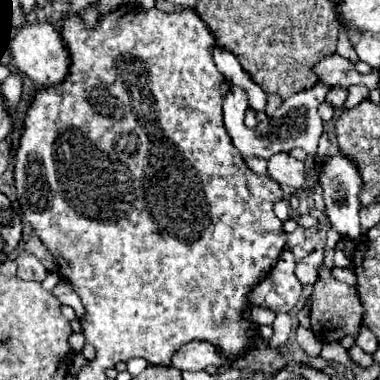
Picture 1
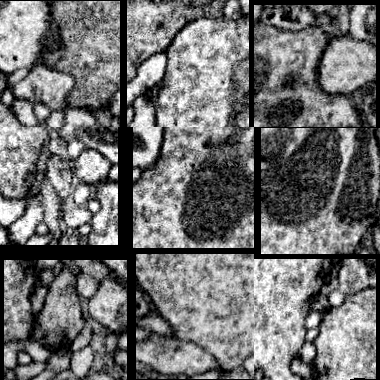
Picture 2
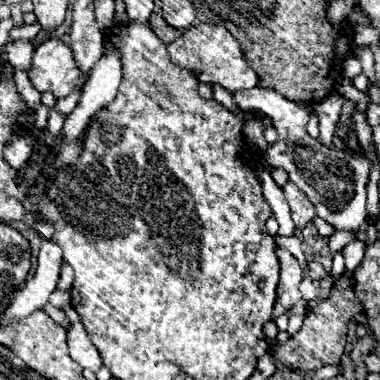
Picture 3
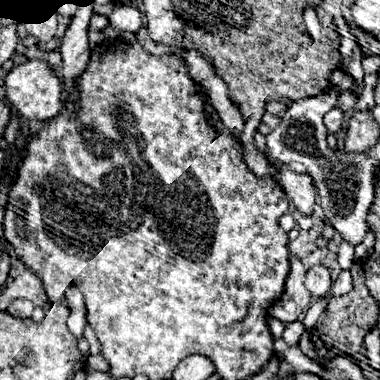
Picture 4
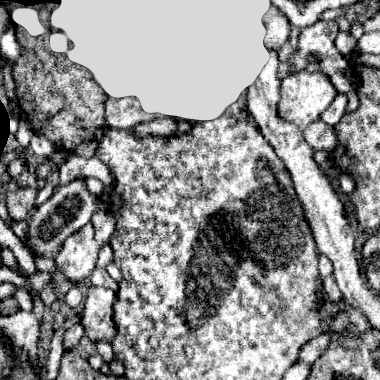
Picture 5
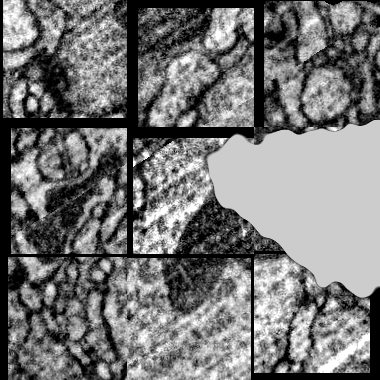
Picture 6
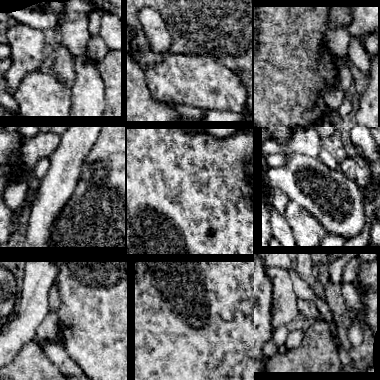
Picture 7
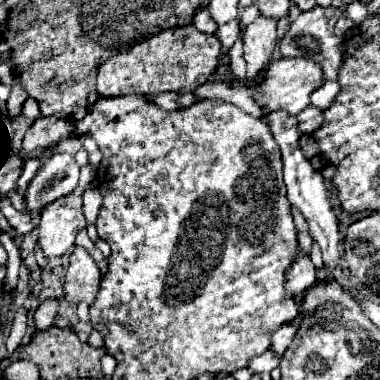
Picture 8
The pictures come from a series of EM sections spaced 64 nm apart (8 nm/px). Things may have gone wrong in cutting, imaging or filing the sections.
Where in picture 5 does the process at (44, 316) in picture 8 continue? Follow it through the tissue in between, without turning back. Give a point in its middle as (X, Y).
(72, 336)

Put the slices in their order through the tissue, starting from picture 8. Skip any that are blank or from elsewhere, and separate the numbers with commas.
8, 5, 7, 3, 6, 4, 1, 2

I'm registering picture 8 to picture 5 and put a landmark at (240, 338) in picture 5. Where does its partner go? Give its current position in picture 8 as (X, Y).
(222, 316)

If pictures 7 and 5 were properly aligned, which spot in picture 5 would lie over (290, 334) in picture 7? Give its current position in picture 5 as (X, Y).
(98, 357)

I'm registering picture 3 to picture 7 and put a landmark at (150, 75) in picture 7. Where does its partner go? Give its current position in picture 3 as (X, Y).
(170, 46)

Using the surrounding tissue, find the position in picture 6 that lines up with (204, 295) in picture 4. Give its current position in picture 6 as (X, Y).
(182, 335)

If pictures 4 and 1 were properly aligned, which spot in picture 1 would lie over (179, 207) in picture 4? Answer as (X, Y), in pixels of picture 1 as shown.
(175, 195)

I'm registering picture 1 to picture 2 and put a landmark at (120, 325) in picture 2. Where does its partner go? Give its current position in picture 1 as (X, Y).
(268, 310)

